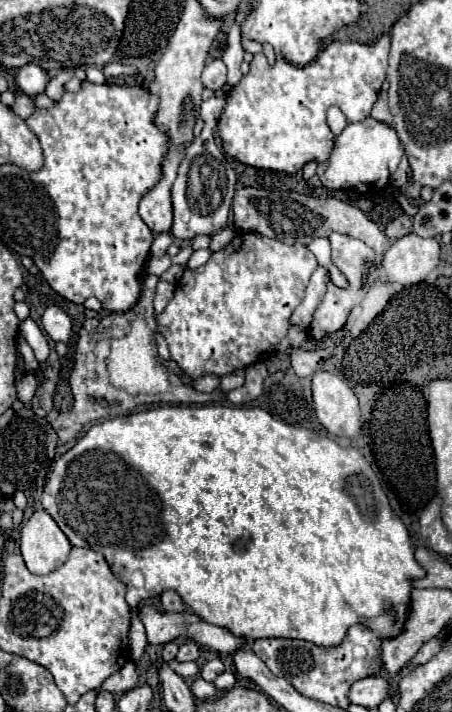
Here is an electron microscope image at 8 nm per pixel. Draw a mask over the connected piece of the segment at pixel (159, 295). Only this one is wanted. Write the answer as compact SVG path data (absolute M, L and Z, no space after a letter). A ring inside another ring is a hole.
M159 281L157 293L155 293L155 299L153 299L153 305L155 305L155 313L157 313L157 315L159 315L159 313L165 309L165 305L171 301L173 293L175 293L175 285L171 285L171 283L167 283L167 281Z

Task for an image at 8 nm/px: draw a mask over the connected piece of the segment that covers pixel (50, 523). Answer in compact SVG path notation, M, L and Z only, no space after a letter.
M37 509L21 529L21 553L33 575L47 575L69 557L71 543L45 509Z

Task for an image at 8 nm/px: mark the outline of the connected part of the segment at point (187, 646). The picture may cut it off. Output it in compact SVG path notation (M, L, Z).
M189 641L189 643L183 643L181 647L179 647L179 653L177 653L177 661L195 661L199 657L199 647L197 647L197 643L193 643L193 641Z

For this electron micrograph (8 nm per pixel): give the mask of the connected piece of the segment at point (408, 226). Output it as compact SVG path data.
M399 215L397 219L393 219L389 225L387 225L387 229L385 229L385 233L387 233L387 237L391 239L391 241L395 241L395 239L399 239L399 237L405 237L405 235L409 235L413 231L413 217L409 217L409 215Z

